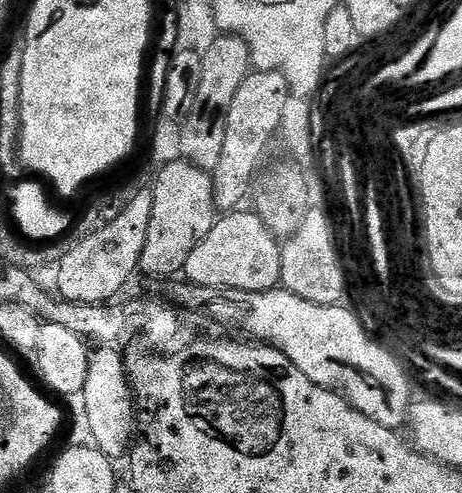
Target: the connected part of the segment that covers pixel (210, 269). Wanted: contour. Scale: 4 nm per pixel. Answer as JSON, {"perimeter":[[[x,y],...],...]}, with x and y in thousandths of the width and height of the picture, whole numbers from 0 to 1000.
{"perimeter":[[[500,428],[481,434],[461,454],[457,473],[422,497],[413,521],[405,521],[396,558],[407,572],[442,582],[589,590],[608,574],[608,499],[600,479],[578,465],[578,456],[569,456],[554,428]]]}

